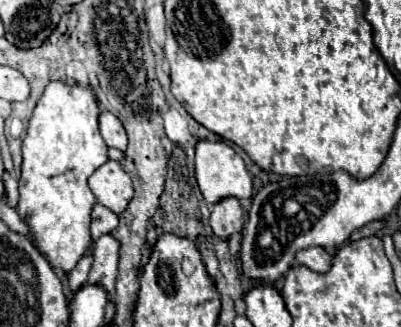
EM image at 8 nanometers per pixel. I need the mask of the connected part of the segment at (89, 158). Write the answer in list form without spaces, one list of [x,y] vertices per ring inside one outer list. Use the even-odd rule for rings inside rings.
[[[52,81],[46,85],[30,121],[28,121],[28,135],[22,143],[22,177],[20,177],[20,201],[18,213],[30,225],[34,243],[38,251],[48,259],[50,265],[60,267],[62,271],[70,271],[88,251],[92,237],[90,237],[90,213],[96,203],[90,187],[88,177],[108,161],[108,147],[98,129],[98,115],[100,107],[96,105],[96,93],[92,87],[84,85],[68,85],[64,81]]]

